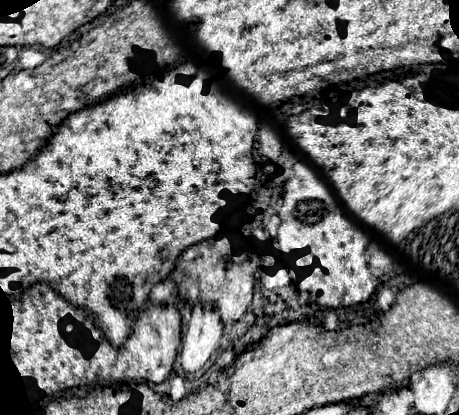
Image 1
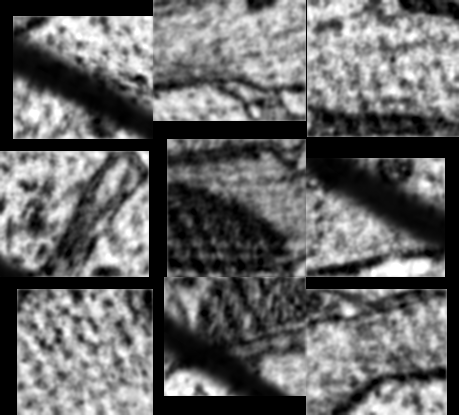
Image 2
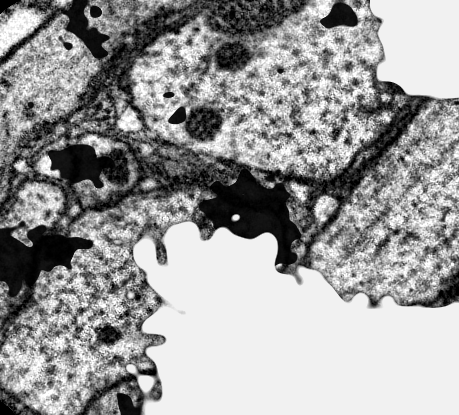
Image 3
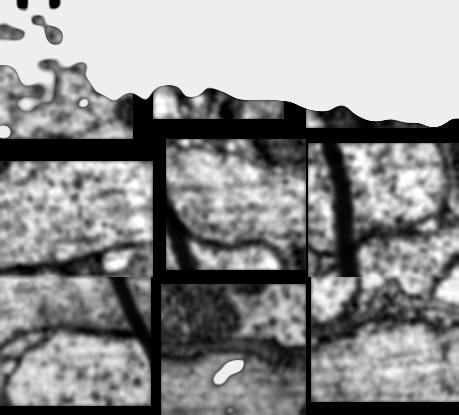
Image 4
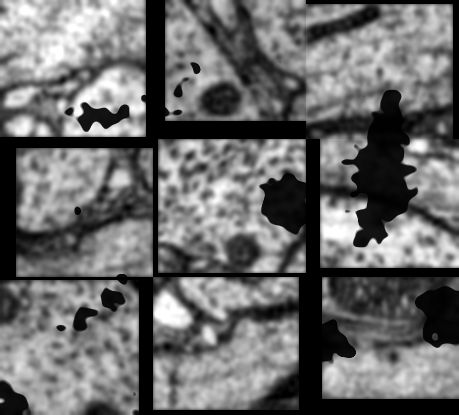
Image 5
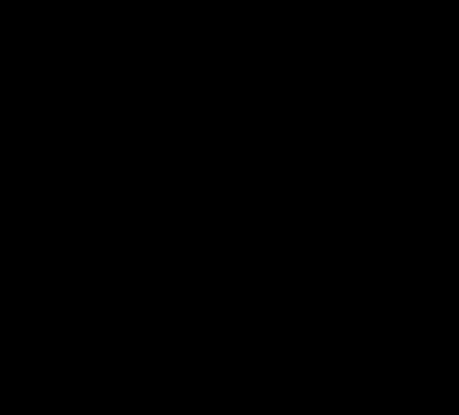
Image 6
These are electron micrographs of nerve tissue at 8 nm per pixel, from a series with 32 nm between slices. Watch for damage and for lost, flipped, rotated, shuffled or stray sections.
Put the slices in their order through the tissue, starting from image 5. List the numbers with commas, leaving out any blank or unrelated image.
5, 1, 2, 4, 3

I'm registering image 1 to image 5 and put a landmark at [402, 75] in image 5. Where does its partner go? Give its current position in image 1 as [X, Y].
[316, 52]

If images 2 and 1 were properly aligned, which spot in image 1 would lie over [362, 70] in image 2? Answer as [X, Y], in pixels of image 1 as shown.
[305, 55]

